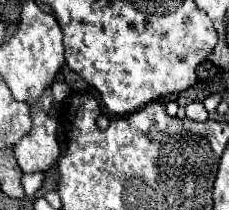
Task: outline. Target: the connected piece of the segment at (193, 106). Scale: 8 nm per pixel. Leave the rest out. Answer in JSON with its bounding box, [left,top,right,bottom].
[185,100,207,122]

